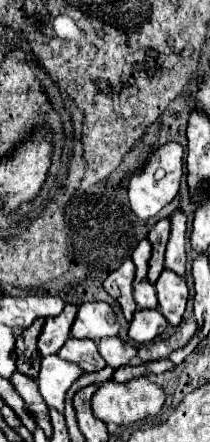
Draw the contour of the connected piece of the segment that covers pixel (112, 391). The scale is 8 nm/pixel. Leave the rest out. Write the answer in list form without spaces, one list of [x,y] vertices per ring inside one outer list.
[[[144,376],[134,378],[134,380],[126,382],[126,384],[116,384],[116,382],[108,380],[92,396],[92,410],[94,410],[94,416],[100,418],[106,424],[114,422],[118,426],[128,426],[128,424],[134,424],[134,422],[144,420],[148,416],[156,416],[162,410],[164,400],[166,400],[166,396],[164,396],[162,388],[158,388],[156,384],[152,384]]]

